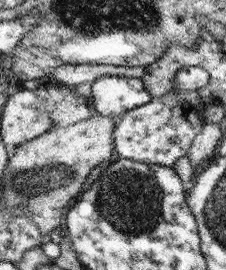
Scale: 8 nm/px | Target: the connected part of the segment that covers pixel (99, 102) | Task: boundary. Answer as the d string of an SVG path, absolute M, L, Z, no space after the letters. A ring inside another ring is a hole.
M103 76L88 84L90 104L94 112L118 121L128 111L142 107L152 98L141 78Z

